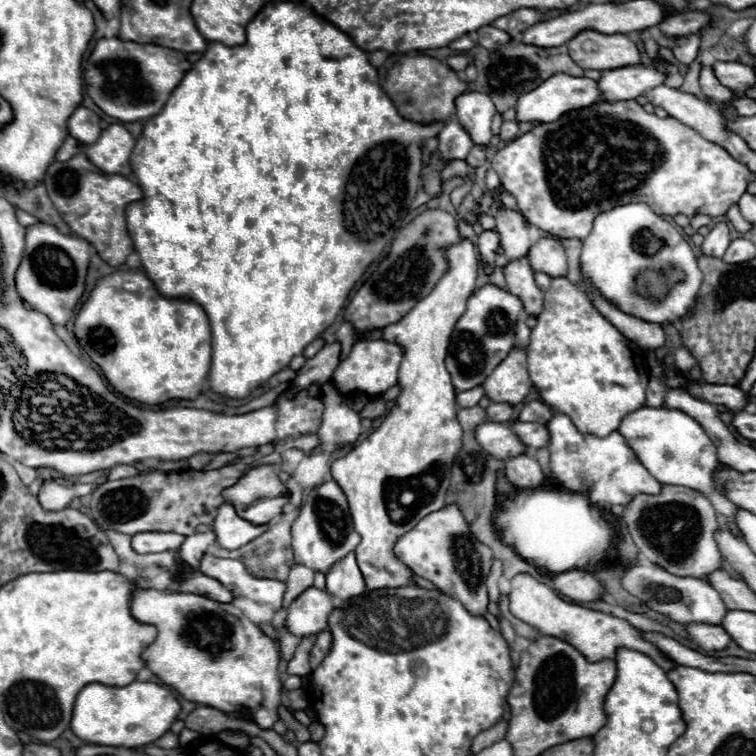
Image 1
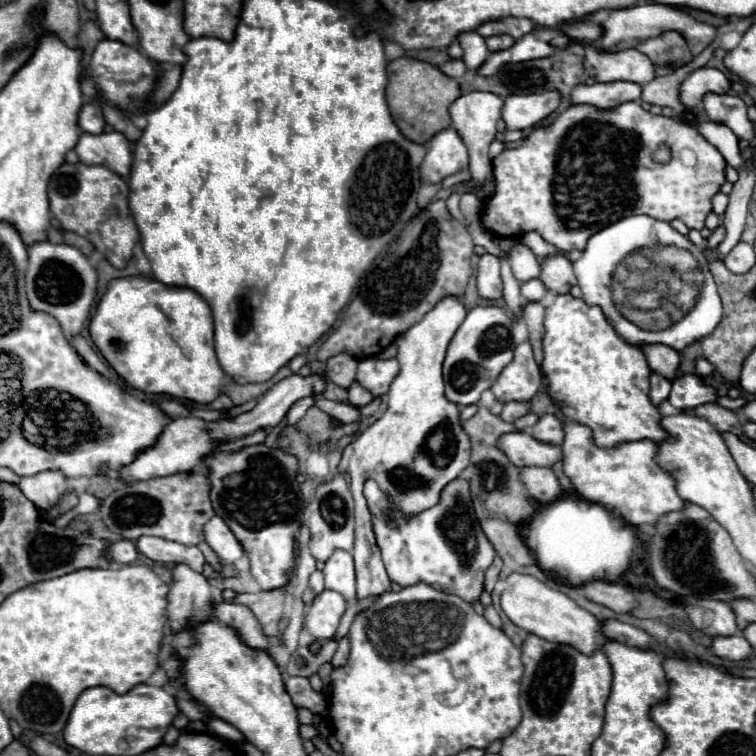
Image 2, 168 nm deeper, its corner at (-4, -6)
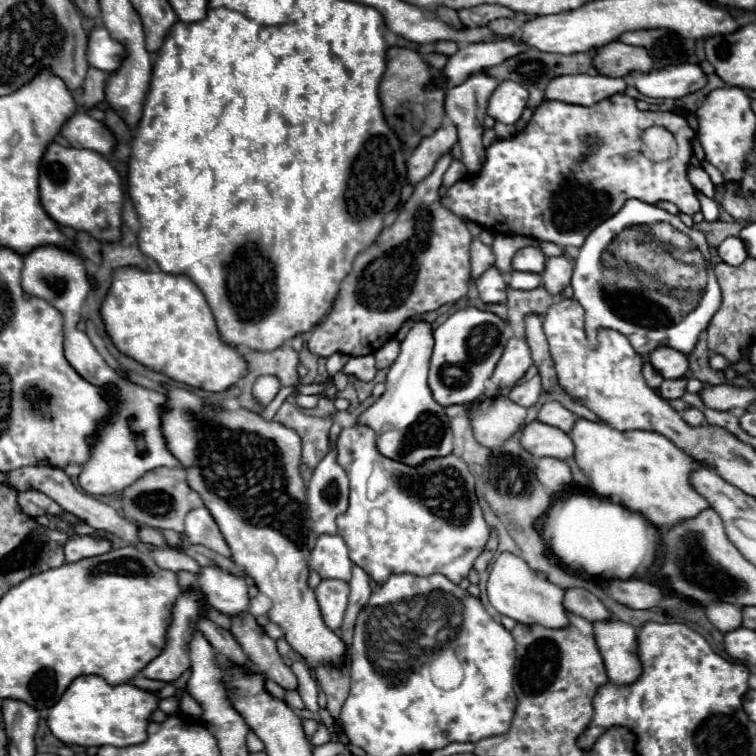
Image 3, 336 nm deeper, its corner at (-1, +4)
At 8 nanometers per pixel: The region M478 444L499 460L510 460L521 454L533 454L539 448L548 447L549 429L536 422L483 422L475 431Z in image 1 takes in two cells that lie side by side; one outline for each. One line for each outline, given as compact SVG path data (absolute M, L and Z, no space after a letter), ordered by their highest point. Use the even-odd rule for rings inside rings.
M514 419L509 425L514 434L517 434L523 444L532 449L533 452L539 448L548 447L550 435L546 424L521 422Z
M483 422L475 431L478 444L499 460L510 460L521 454L533 454L532 449L514 434L508 423Z

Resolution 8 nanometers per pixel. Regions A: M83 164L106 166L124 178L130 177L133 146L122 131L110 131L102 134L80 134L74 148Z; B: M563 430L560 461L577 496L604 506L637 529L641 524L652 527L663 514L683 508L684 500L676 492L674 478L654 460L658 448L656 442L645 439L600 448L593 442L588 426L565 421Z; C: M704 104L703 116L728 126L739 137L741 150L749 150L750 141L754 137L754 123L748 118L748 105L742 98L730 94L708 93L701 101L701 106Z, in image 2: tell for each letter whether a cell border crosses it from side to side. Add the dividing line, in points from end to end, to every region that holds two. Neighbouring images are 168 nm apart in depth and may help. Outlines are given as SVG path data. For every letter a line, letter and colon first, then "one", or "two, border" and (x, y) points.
A: one
B: one
C: one

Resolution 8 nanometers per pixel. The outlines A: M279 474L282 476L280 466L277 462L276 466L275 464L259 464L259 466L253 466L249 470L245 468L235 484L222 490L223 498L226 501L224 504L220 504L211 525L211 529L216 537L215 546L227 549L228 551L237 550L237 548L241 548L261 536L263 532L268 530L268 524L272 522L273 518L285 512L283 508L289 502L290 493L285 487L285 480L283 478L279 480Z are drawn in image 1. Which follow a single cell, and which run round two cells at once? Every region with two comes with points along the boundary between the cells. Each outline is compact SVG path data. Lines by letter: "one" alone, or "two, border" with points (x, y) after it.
A: two, border (226, 502), (244, 519), (256, 525), (267, 525)

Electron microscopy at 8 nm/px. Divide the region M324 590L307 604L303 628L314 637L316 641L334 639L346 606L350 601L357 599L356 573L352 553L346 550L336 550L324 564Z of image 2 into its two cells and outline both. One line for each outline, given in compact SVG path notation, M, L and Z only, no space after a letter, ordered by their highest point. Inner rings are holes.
M336 550L324 564L324 589L341 594L348 603L357 599L356 573L352 553Z
M324 589L307 604L303 628L316 641L334 639L347 605L341 594Z

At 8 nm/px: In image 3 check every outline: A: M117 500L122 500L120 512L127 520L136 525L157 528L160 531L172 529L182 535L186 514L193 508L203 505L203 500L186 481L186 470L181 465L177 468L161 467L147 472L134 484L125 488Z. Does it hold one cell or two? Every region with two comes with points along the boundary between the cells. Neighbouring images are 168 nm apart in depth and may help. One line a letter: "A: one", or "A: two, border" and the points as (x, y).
A: one

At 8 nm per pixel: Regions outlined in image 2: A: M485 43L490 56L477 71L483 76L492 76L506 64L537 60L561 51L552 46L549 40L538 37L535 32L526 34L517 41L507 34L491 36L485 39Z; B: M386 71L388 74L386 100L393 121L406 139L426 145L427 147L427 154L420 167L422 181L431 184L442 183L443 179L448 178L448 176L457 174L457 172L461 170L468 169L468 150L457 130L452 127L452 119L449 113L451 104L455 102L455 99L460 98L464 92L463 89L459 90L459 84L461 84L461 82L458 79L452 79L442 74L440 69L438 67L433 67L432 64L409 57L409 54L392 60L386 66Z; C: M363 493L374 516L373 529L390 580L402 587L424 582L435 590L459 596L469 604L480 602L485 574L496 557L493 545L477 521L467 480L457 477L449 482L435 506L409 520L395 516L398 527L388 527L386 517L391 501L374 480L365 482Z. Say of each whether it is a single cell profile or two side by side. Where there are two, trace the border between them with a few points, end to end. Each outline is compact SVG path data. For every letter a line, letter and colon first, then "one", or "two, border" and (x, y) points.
A: two, border (515, 40), (513, 45), (490, 53)
B: two, border (451, 127), (449, 126), (438, 131), (426, 145)
C: one

